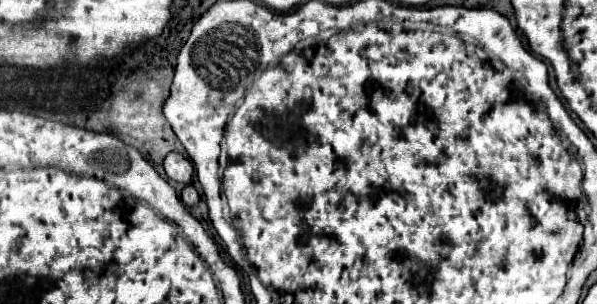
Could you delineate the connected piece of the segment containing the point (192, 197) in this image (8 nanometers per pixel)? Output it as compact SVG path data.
M186 185L186 187L182 189L180 197L182 197L182 201L184 201L188 207L194 207L194 205L198 205L198 201L200 201L200 197L198 197L198 191L194 189L194 185Z

